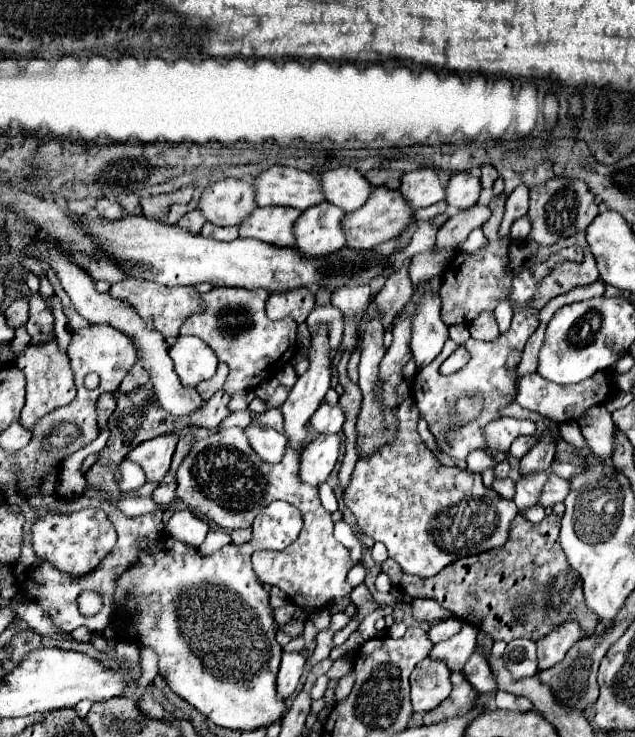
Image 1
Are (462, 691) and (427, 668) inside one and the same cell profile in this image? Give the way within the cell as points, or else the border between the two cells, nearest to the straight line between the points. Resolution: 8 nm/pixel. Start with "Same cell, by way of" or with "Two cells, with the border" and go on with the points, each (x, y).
Two cells, with the border (425, 713), (432, 711), (437, 705), (440, 705), (445, 699), (449, 698), (452, 691), (450, 680), (452, 672)

